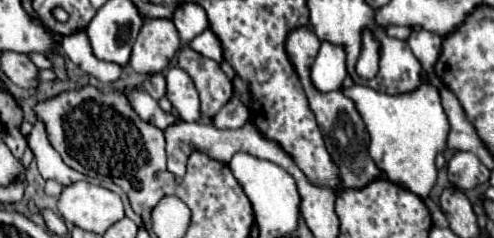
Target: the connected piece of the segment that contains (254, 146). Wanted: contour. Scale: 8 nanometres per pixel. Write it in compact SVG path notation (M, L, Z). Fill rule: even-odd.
M179 122L165 130L165 138L167 138L167 170L175 176L175 180L181 180L185 176L185 162L193 150L207 152L207 156L219 162L229 162L231 156L237 152L247 152L247 154L253 152L253 156L267 160L267 138L251 122L247 122L243 128L237 130L219 130L213 124L201 124L201 122L193 124Z

